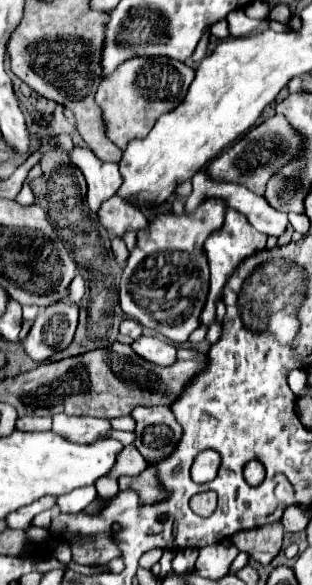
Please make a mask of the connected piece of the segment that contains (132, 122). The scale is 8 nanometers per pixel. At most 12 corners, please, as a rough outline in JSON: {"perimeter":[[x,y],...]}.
{"perimeter":[[132,59],[102,79],[96,103],[126,149],[182,103],[194,69]]}

